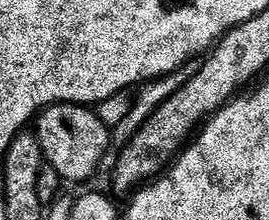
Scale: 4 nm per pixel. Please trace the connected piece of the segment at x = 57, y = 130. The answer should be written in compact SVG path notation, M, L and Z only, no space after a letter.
M56 102L37 115L37 122L36 137L44 162L56 170L63 183L86 182L97 172L108 142L111 143L112 134L89 105Z

